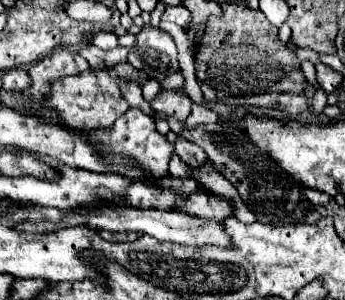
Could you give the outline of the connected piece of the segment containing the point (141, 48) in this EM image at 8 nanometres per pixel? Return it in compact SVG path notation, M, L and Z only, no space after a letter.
M152 26L142 28L136 46L128 54L128 62L136 70L158 80L164 80L172 72L180 72L174 38L168 32Z

